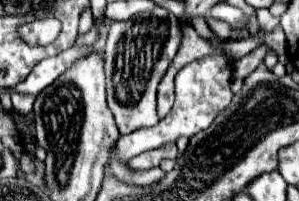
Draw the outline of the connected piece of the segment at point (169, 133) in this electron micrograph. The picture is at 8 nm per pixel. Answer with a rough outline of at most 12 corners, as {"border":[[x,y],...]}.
{"border":[[233,61],[189,63],[175,105],[155,127],[119,137],[131,159],[207,129],[229,107]]}

